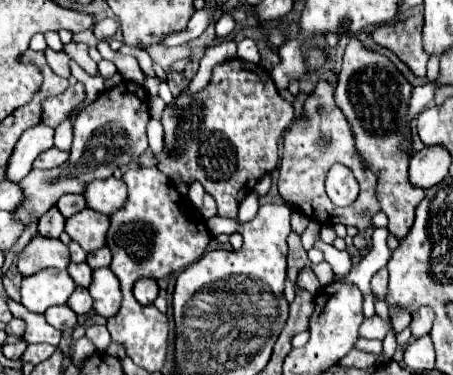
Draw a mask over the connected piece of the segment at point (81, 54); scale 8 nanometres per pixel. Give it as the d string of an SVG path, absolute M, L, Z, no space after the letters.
M68 42L68 44L64 44L64 52L66 52L78 66L82 66L88 74L92 74L92 76L98 74L96 62L88 56L88 44L84 44L84 42Z

